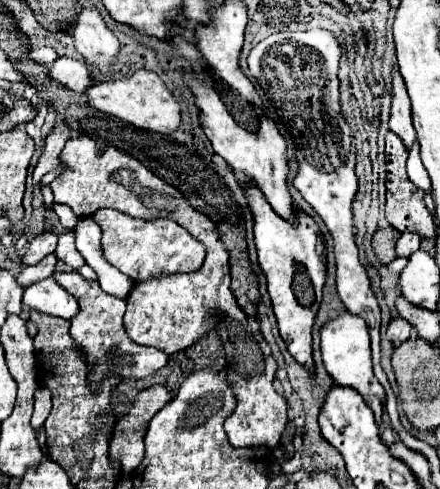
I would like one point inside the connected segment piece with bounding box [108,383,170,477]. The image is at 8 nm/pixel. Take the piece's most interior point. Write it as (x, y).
(126, 448)

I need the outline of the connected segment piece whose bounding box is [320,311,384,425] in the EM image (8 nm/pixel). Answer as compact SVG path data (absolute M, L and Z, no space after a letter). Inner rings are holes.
M344 311L336 319L330 319L322 325L320 329L320 349L322 349L322 361L326 371L332 375L332 379L340 385L350 385L356 389L364 401L370 405L374 415L378 417L380 425L384 421L382 417L382 403L384 403L384 387L378 383L378 379L372 373L372 357L370 357L370 337L368 337L368 327L366 323L358 317L352 315L350 311Z

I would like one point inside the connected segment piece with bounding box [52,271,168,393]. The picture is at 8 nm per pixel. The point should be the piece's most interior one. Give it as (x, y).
(97, 329)

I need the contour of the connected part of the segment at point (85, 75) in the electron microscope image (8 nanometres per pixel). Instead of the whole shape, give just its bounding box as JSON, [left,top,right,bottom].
[48,57,92,93]

